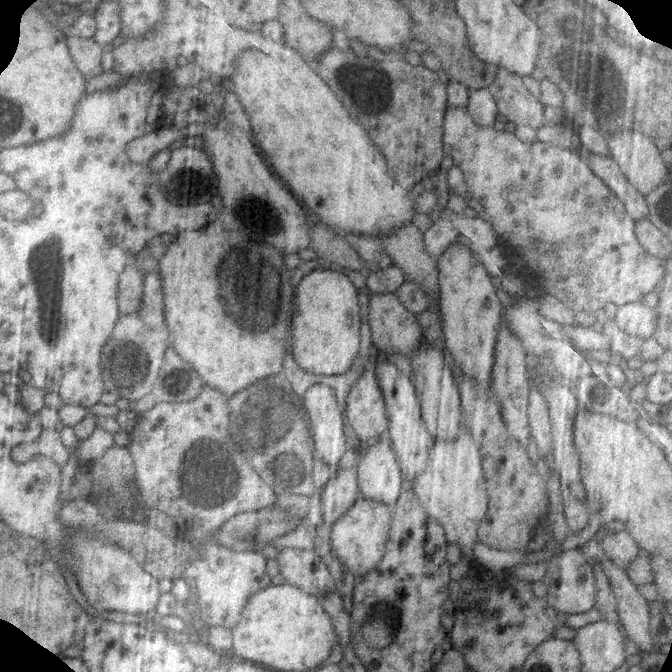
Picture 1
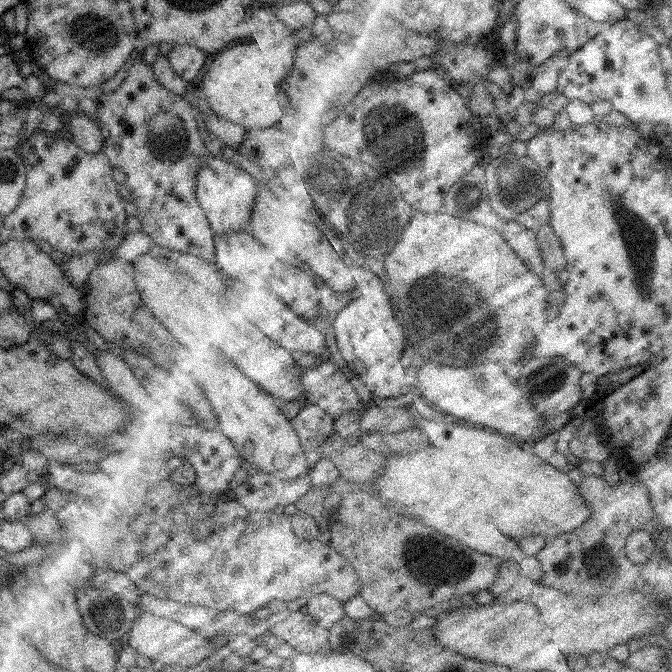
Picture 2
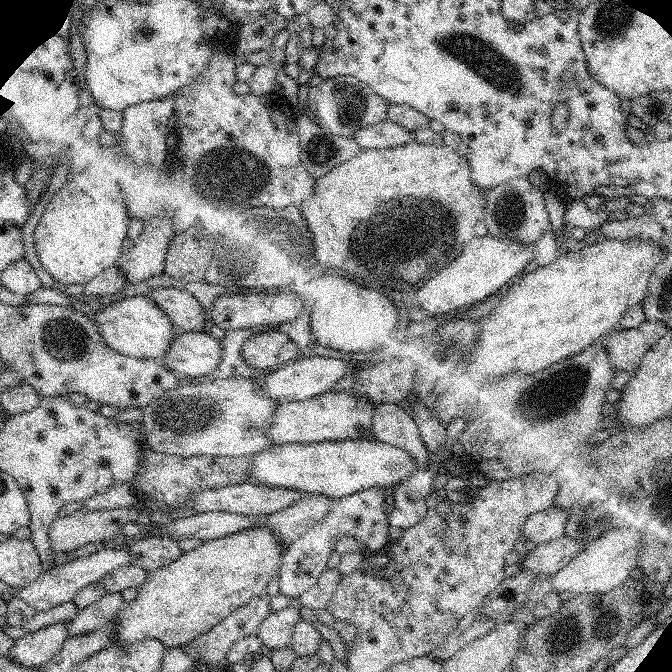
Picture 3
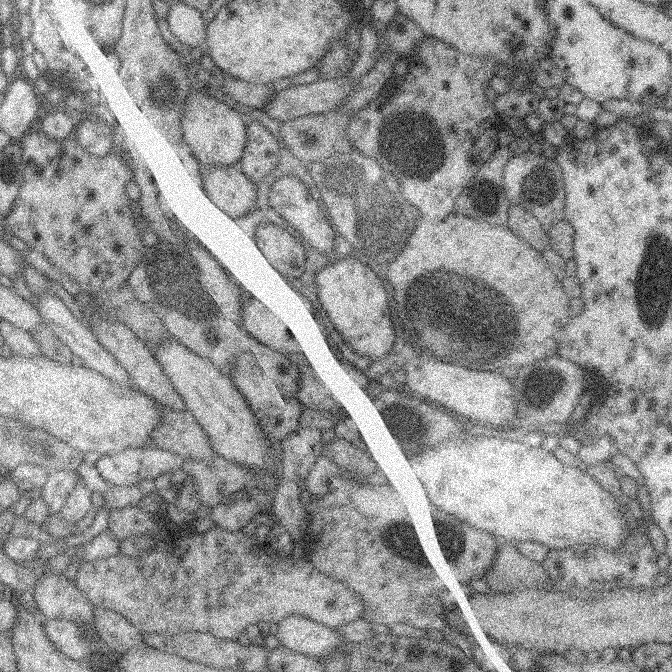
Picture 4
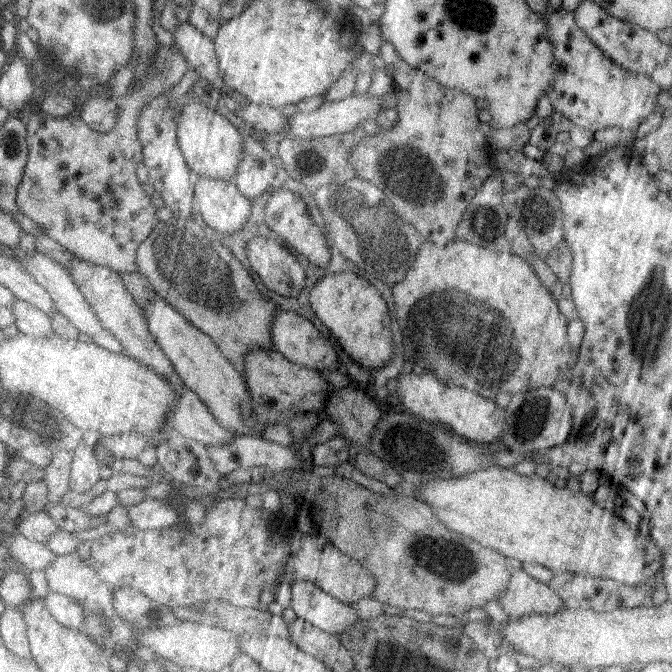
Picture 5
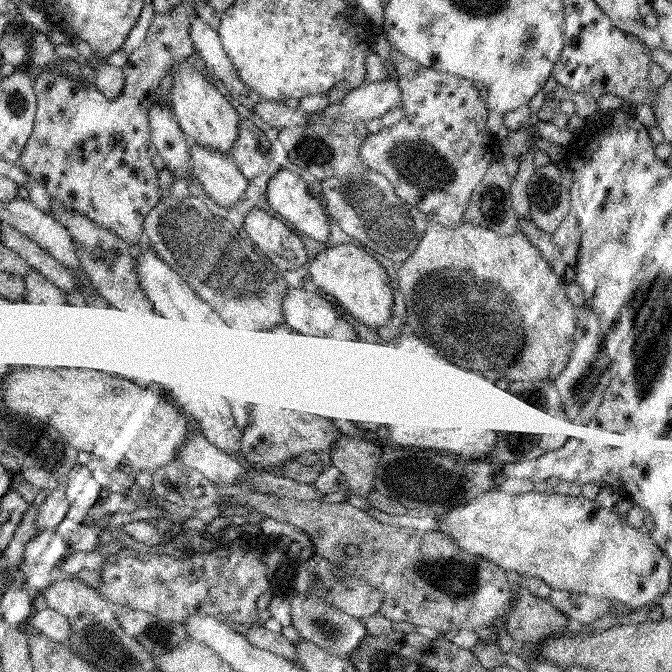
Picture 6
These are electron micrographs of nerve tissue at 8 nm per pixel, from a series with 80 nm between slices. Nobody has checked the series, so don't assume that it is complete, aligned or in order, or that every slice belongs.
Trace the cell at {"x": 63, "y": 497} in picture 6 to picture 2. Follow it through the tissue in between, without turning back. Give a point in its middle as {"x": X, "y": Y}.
{"x": 83, "y": 485}

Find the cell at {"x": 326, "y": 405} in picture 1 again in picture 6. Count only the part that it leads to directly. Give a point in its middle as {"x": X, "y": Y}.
{"x": 289, "y": 196}

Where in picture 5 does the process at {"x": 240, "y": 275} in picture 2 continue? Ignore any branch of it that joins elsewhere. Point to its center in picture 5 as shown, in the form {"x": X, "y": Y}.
{"x": 222, "y": 206}

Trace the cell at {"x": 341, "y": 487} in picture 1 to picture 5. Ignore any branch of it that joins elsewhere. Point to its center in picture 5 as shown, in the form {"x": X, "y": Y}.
{"x": 256, "y": 172}

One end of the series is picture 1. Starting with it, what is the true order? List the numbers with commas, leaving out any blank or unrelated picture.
1, 2, 3, 4, 5, 6

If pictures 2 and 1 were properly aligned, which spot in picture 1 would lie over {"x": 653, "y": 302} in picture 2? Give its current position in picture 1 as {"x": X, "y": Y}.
{"x": 65, "y": 197}

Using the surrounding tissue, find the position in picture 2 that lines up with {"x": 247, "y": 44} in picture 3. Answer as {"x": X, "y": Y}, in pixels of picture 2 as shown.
{"x": 512, "y": 74}

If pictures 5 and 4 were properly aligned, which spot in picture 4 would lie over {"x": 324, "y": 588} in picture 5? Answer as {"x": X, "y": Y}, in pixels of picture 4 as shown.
{"x": 315, "y": 616}

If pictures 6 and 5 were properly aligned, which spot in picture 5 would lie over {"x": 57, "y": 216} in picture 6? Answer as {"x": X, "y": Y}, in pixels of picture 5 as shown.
{"x": 52, "y": 252}

